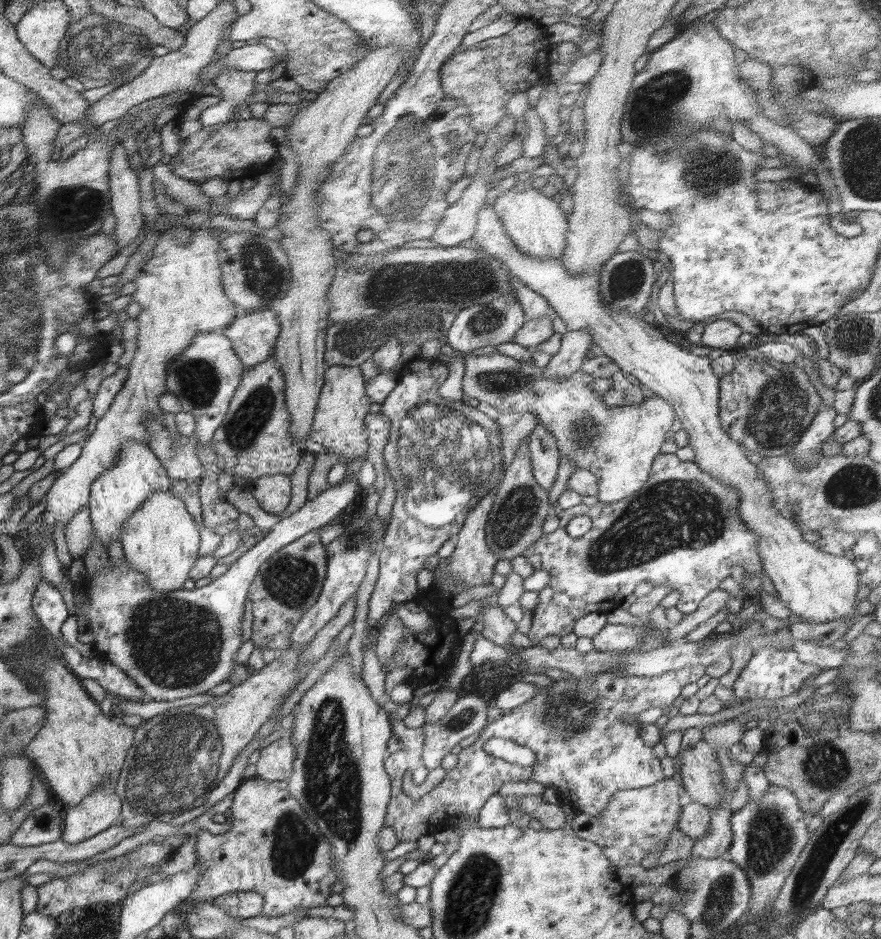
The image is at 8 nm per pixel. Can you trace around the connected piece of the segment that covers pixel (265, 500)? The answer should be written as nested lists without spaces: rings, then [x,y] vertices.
[[[266,475],[257,478],[247,487],[264,511],[279,515],[290,502],[290,486],[289,475]]]

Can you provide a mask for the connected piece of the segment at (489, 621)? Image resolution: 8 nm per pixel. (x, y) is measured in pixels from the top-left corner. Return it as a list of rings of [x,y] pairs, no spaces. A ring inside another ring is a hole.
[[[485,605],[481,609],[481,616],[481,633],[490,642],[500,647],[512,645],[511,636],[518,632],[517,623],[510,620],[501,606]]]

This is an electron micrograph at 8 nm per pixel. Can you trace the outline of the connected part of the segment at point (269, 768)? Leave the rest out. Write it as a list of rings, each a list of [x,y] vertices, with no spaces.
[[[287,733],[262,748],[259,755],[256,776],[268,782],[287,781],[295,759],[295,748]]]

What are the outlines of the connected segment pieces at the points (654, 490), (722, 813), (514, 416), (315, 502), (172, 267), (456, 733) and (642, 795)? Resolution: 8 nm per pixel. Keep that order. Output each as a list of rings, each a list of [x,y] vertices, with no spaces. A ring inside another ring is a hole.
[[[660,454],[654,460],[652,464],[649,479],[644,483],[644,486],[638,491],[632,493],[630,496],[624,497],[622,500],[619,500],[615,503],[601,503],[598,501],[594,505],[584,505],[583,503],[573,506],[568,509],[564,509],[559,514],[560,526],[550,534],[542,535],[538,540],[534,541],[534,544],[531,544],[526,548],[523,556],[528,561],[530,566],[533,566],[535,570],[546,570],[550,573],[550,580],[548,581],[548,586],[538,591],[538,600],[537,604],[534,607],[532,613],[532,622],[527,632],[528,638],[532,639],[534,644],[538,644],[539,641],[545,636],[558,636],[562,638],[567,634],[573,632],[574,623],[585,614],[590,614],[591,612],[599,612],[600,614],[604,613],[605,615],[610,612],[610,608],[614,604],[608,604],[608,602],[622,602],[623,599],[629,594],[633,594],[635,588],[640,583],[646,583],[651,586],[666,585],[670,587],[671,590],[678,590],[681,592],[681,597],[677,602],[676,608],[680,610],[684,615],[694,612],[700,601],[713,590],[718,589],[720,582],[722,582],[726,577],[731,576],[730,567],[731,566],[742,566],[745,572],[750,574],[750,577],[745,577],[746,582],[740,584],[744,592],[749,592],[744,598],[739,598],[736,595],[732,596],[727,600],[727,608],[730,614],[737,614],[741,610],[741,606],[746,597],[758,594],[759,588],[762,588],[762,563],[759,560],[758,549],[757,549],[757,534],[754,534],[751,530],[746,528],[746,525],[741,521],[741,518],[738,516],[738,503],[739,496],[735,486],[724,486],[722,483],[717,482],[715,478],[712,478],[709,474],[706,474],[698,465],[692,462],[689,455],[681,454]],[[575,515],[586,515],[592,519],[593,525],[592,528],[582,537],[582,538],[572,538],[566,532],[566,525],[575,517]]]
[[[726,806],[715,808],[711,813],[708,832],[693,845],[694,857],[703,859],[725,858],[732,844],[733,832],[730,824],[732,810]]]
[[[499,411],[495,421],[500,427],[502,455],[506,467],[514,461],[515,451],[525,440],[526,435],[529,435],[539,424],[539,420],[531,412],[520,416],[518,412]]]
[[[356,479],[342,481],[338,486],[329,486],[316,498],[308,500],[298,511],[279,519],[263,539],[231,564],[228,571],[201,588],[190,590],[180,588],[170,592],[156,592],[149,586],[147,578],[132,568],[127,561],[118,567],[110,560],[110,565],[104,569],[104,573],[96,577],[86,573],[78,584],[83,586],[87,597],[83,602],[75,603],[74,613],[85,614],[87,631],[94,634],[94,641],[90,644],[97,657],[118,666],[126,676],[130,676],[144,690],[151,701],[171,703],[177,699],[208,693],[213,687],[227,682],[234,672],[236,653],[242,645],[241,622],[244,604],[249,596],[249,586],[260,568],[283,546],[289,545],[312,530],[332,523],[354,500],[357,488]]]
[[[208,229],[196,230],[196,232],[192,232],[189,244],[184,246],[177,238],[176,230],[173,231],[174,235],[172,235],[171,230],[159,234],[152,257],[142,265],[141,271],[133,280],[136,283],[136,291],[131,295],[134,297],[133,301],[140,304],[142,312],[136,318],[139,322],[137,347],[134,358],[127,366],[128,378],[125,380],[120,392],[114,397],[106,414],[98,419],[94,432],[84,440],[85,444],[80,458],[72,466],[62,471],[60,476],[56,477],[52,483],[43,500],[45,509],[41,514],[43,520],[43,525],[39,528],[41,532],[50,530],[53,533],[56,524],[62,524],[62,526],[66,527],[70,518],[78,514],[82,506],[89,506],[91,485],[103,472],[112,468],[113,464],[117,464],[122,445],[129,442],[129,440],[137,440],[142,445],[149,447],[148,443],[151,436],[145,425],[145,418],[147,416],[155,416],[157,420],[162,418],[158,398],[160,398],[160,394],[166,392],[167,368],[170,367],[171,360],[187,350],[193,344],[193,340],[195,340],[195,336],[199,332],[223,332],[230,324],[233,324],[234,319],[239,315],[240,310],[228,298],[222,286],[221,268],[218,256],[216,256],[219,234],[210,232]]]
[[[480,696],[458,698],[456,705],[436,724],[425,723],[424,764],[428,770],[438,768],[442,758],[459,742],[488,726],[486,702]]]
[[[666,777],[648,788],[617,791],[600,814],[577,812],[570,827],[578,838],[594,841],[612,865],[641,864],[659,844],[670,838],[679,823],[684,802],[681,785],[672,777]]]

